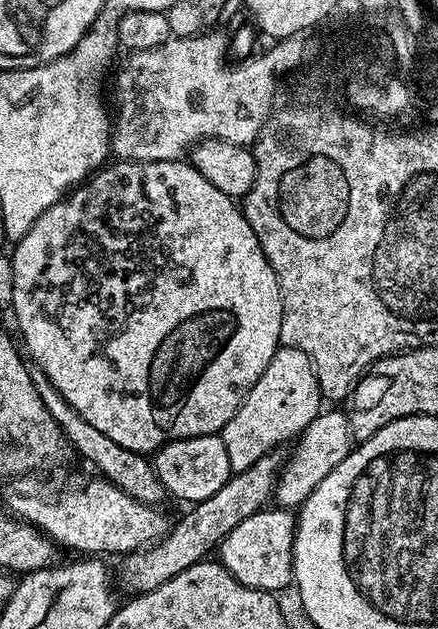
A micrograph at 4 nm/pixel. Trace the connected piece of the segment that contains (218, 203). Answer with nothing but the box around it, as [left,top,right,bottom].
[48,160,284,455]

